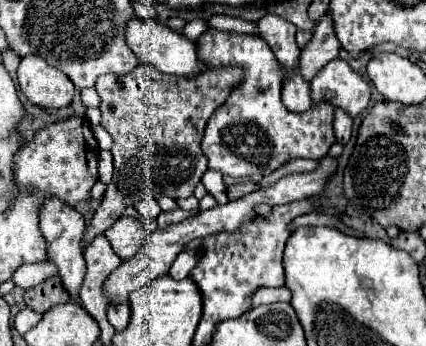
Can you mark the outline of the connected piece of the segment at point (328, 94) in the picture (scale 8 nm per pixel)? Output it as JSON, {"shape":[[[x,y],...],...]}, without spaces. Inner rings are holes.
{"shape":[[[332,61],[310,83],[312,101],[330,103],[356,117],[370,101],[370,85],[346,61]]]}

